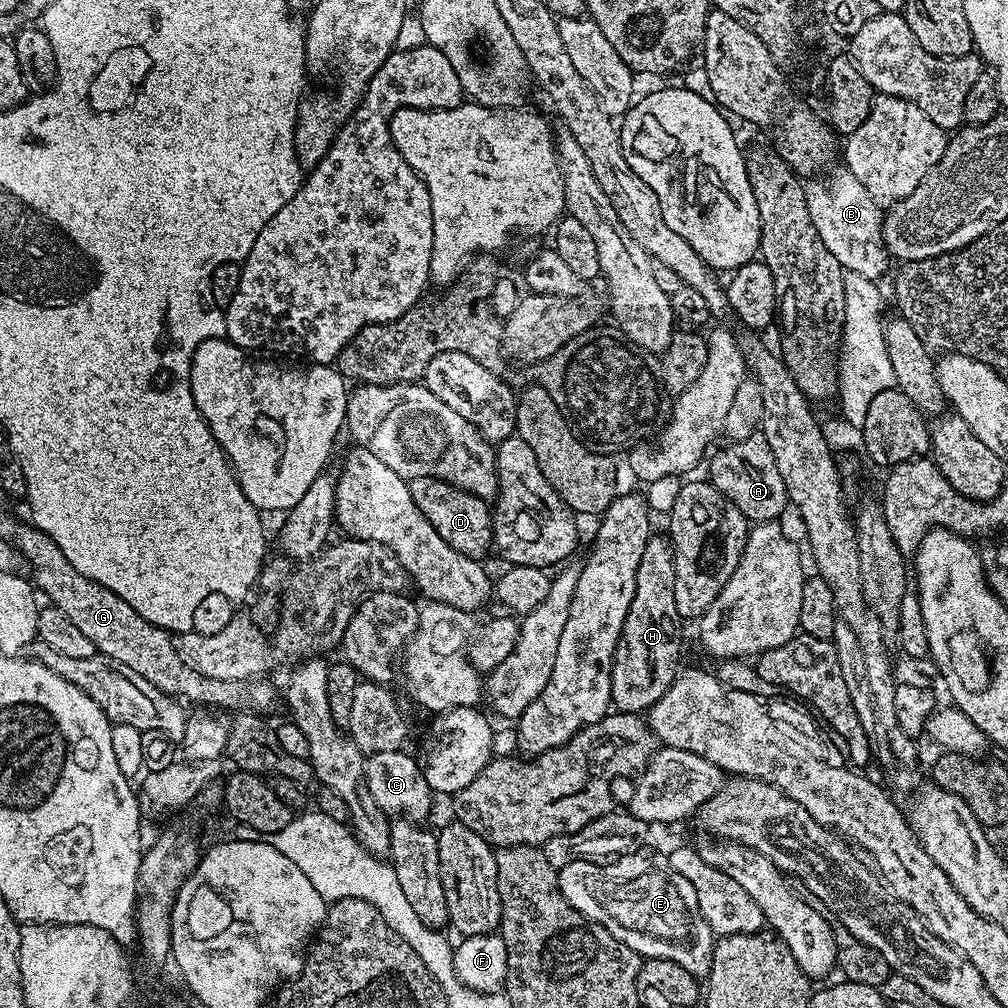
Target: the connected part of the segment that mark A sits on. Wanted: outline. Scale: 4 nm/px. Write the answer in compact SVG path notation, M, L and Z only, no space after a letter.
M763 431L750 434L750 438L725 443L725 448L712 460L706 473L707 479L749 522L776 522L784 507L789 507L788 491L778 474L778 462L774 462L774 450L766 442Z

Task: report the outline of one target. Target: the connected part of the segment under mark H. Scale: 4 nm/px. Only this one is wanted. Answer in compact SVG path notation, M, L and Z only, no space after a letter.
M654 534L642 550L642 562L638 562L638 586L634 586L634 602L630 602L630 614L622 626L618 646L612 659L612 702L621 712L647 713L649 708L666 694L666 690L678 675L676 663L680 660L680 627L682 621L674 606L674 554L669 537Z

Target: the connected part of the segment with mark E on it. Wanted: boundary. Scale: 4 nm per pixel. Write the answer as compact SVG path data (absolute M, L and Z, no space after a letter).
M648 851L631 852L607 862L570 862L558 869L560 893L566 898L569 908L578 910L587 920L593 920L594 923L610 930L614 938L630 946L630 950L634 950L642 958L678 962L678 966L682 966L682 970L690 970L692 976L707 977L708 971L712 969L714 937L710 926L698 910L698 894L694 894L694 886L690 886L690 882L686 882L686 878L682 878L682 874L674 870L674 866L670 866L663 851Z

